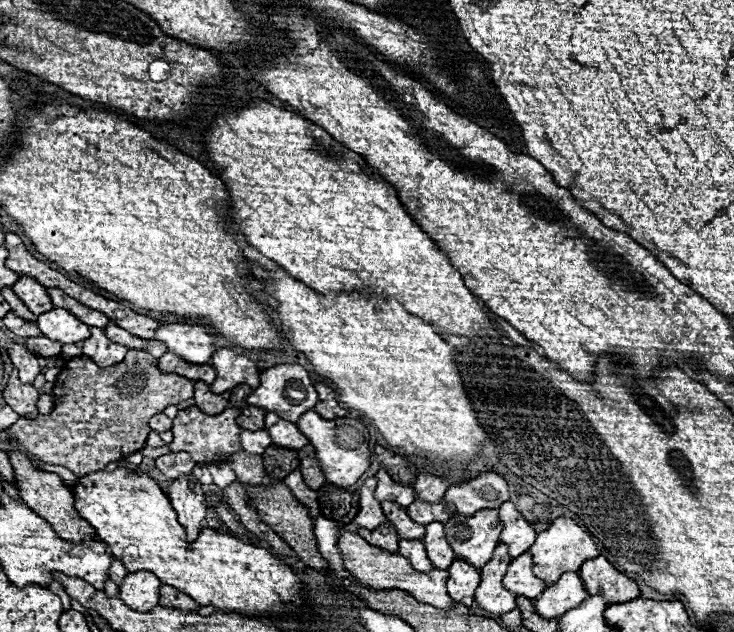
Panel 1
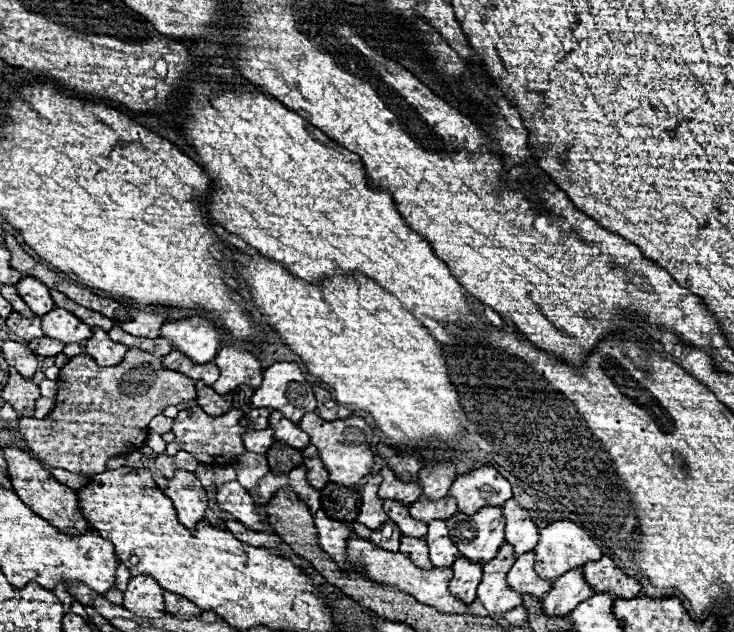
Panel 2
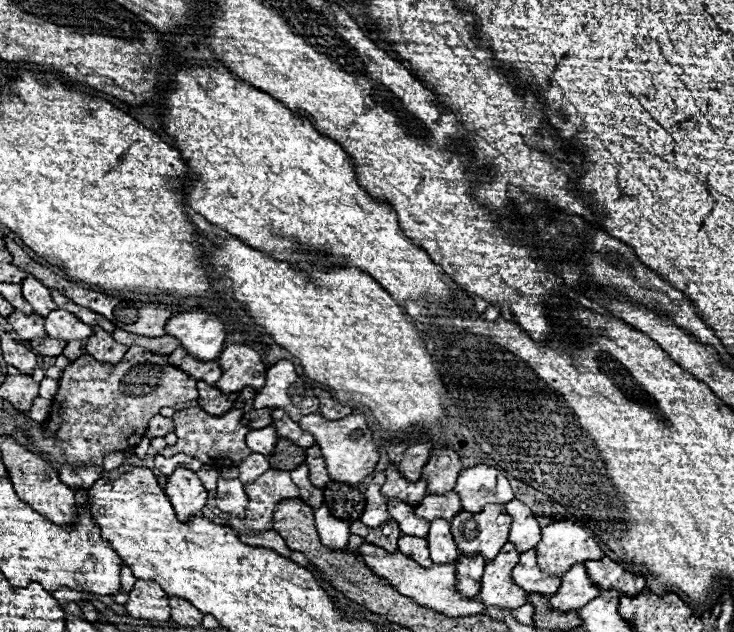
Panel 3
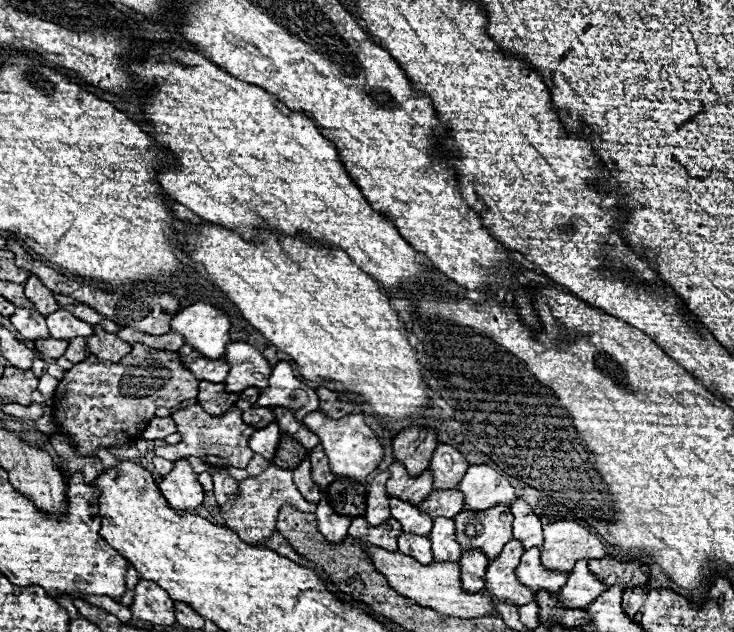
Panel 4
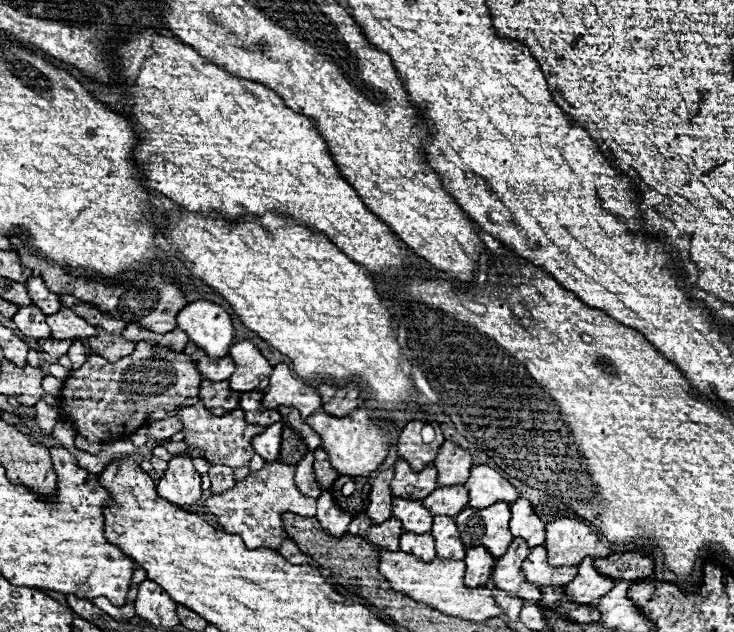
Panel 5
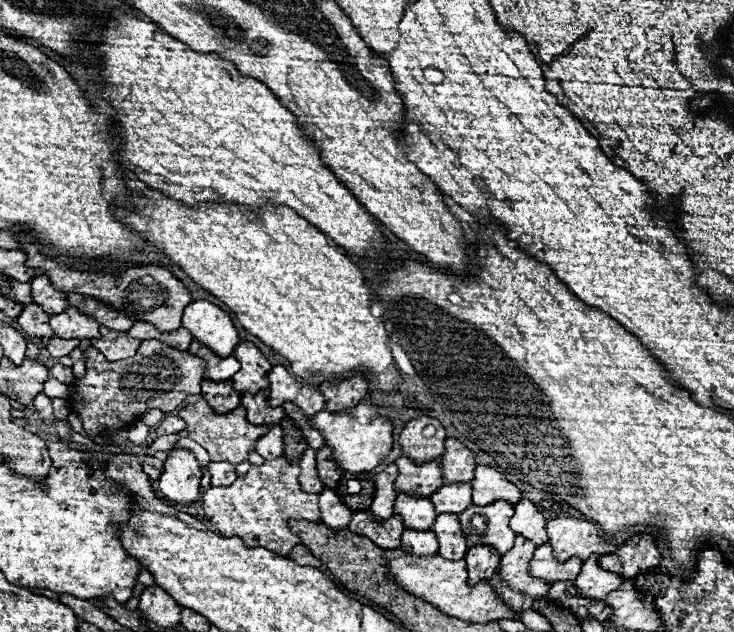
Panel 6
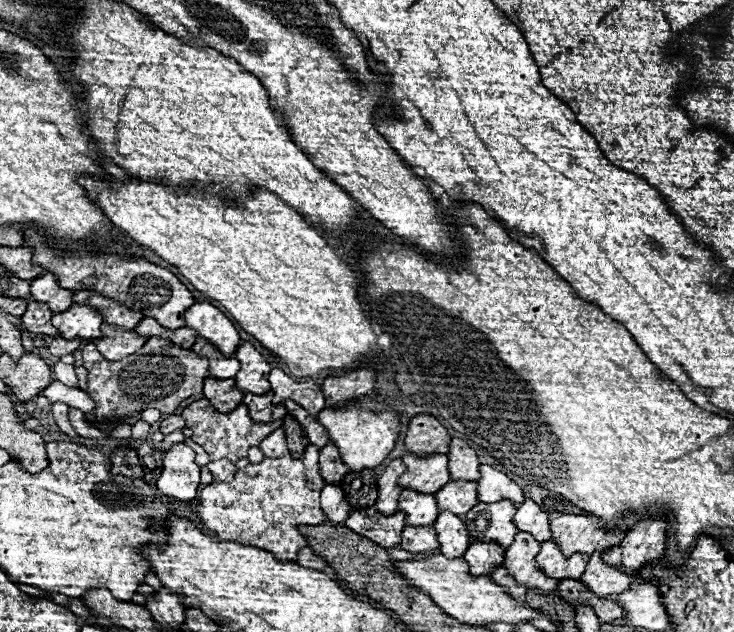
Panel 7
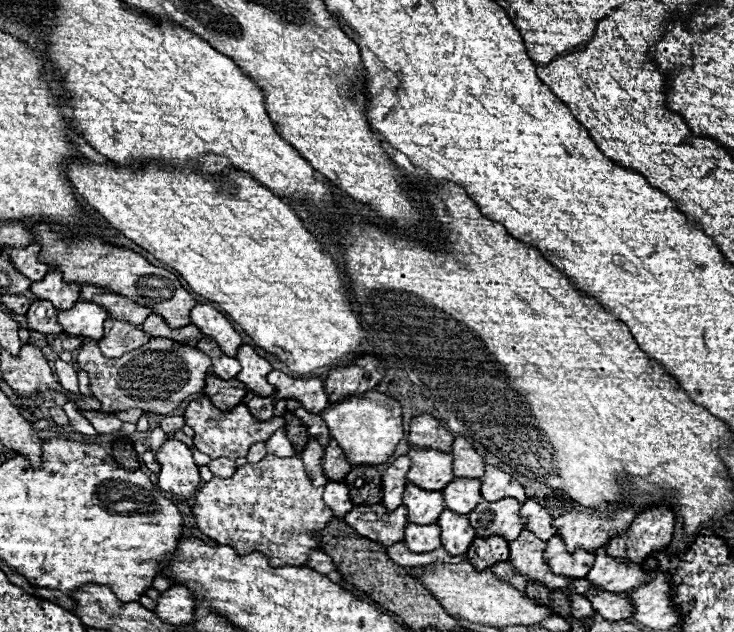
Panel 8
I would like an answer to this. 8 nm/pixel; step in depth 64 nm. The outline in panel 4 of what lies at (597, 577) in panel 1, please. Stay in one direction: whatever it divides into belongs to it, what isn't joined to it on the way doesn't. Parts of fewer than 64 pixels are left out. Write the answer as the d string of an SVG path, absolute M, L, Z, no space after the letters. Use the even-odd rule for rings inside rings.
M602 558L602 560L588 560L590 570L596 578L600 578L606 586L624 586L624 588L638 588L648 582L650 568L638 560L620 562L618 558Z

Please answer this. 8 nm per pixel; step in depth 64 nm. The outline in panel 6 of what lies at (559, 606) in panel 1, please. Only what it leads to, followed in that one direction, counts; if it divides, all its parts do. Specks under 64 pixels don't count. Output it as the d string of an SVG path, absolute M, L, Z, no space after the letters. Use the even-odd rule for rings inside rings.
M590 556L588 560L584 560L582 570L578 574L578 578L574 580L574 586L578 588L580 594L594 598L594 600L604 600L604 596L608 596L614 590L620 590L620 586L624 584L622 576L616 576L612 572L604 572L598 564L598 556Z

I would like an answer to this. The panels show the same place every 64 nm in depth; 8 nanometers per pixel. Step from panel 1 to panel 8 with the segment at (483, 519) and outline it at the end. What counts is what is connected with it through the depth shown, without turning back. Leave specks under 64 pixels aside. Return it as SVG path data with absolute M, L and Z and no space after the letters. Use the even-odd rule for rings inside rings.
M502 498L498 502L480 502L476 510L468 514L470 524L476 528L478 538L504 536L508 542L524 530L524 520L520 520L520 504L516 498Z

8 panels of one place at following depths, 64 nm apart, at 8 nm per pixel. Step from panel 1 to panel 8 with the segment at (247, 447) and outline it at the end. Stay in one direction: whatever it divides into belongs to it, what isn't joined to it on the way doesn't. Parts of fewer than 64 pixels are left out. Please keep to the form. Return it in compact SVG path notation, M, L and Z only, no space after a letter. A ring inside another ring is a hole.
M284 428L276 430L276 432L266 440L266 450L268 450L268 454L274 454L274 456L280 456L280 458L292 458L292 456L298 456L298 452L294 450L292 442L288 440Z

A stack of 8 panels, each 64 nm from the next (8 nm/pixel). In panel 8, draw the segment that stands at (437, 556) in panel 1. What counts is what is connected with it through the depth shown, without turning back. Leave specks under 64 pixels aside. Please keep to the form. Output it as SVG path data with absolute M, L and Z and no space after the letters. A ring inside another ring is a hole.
M444 510L438 518L438 524L442 528L442 546L450 554L464 554L472 540L476 538L476 532L464 514L456 514L452 510Z

